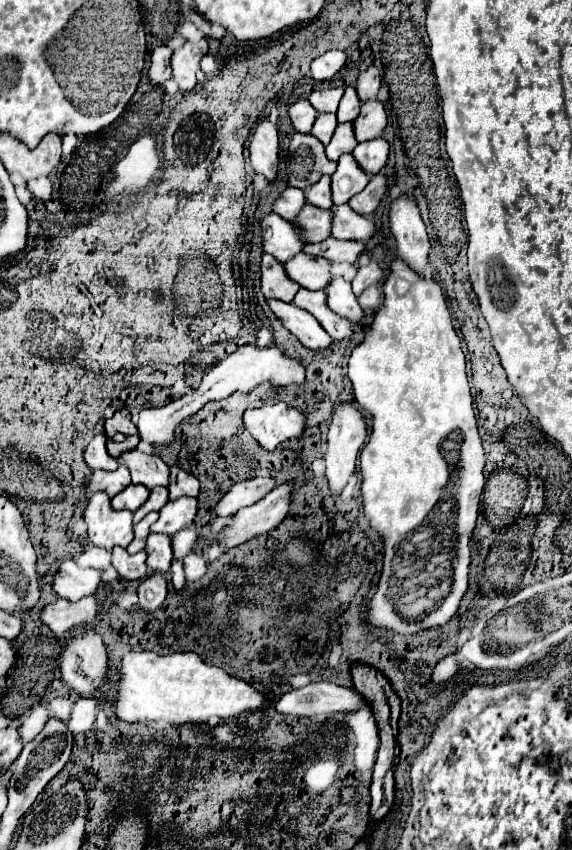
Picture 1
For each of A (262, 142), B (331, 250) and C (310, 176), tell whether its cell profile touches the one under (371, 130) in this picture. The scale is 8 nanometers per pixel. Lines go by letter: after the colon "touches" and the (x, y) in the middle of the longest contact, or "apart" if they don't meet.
A: apart
B: apart
C: apart

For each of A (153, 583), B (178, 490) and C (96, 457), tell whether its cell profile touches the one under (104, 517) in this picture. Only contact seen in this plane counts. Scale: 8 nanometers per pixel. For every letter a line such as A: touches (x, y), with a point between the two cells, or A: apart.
A: apart
B: apart
C: apart

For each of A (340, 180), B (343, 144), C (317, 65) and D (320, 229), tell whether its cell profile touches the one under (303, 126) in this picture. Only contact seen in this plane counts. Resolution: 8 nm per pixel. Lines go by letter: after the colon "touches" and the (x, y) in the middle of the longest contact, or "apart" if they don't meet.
A: apart
B: apart
C: apart
D: apart

